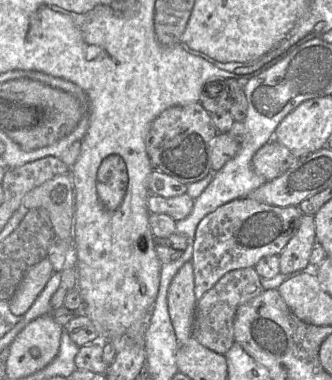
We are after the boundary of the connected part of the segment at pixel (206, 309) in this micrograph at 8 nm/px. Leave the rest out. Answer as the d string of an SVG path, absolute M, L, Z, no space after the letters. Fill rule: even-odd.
M253 267L239 268L224 274L197 301L194 312L192 337L204 347L225 355L235 343L233 323L239 306L257 296L263 291L261 278Z

